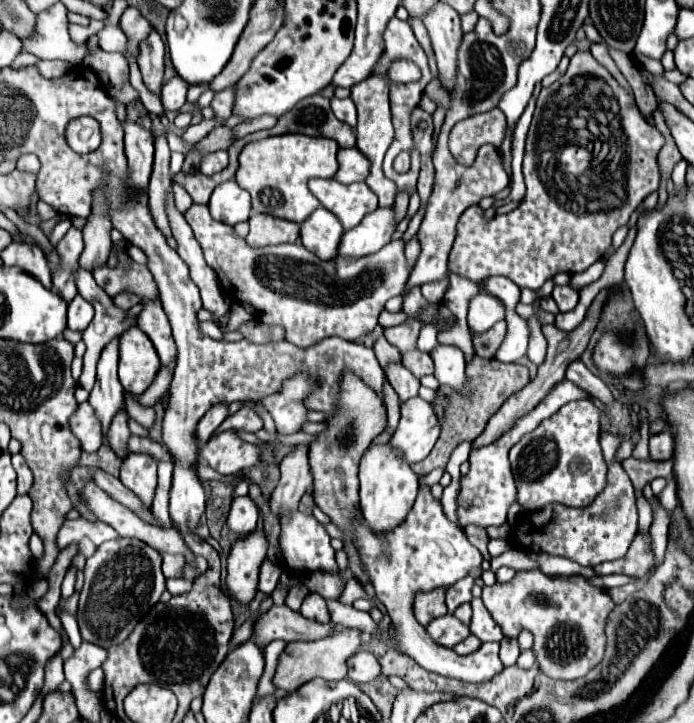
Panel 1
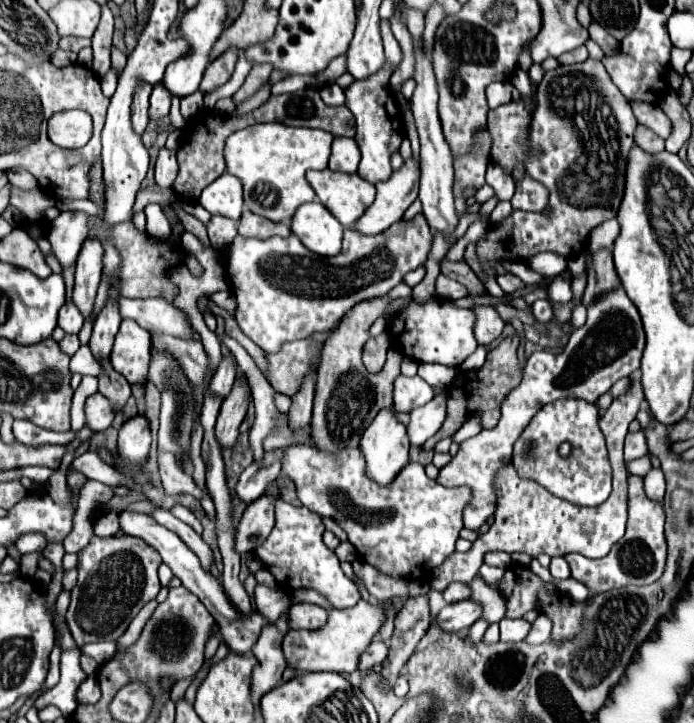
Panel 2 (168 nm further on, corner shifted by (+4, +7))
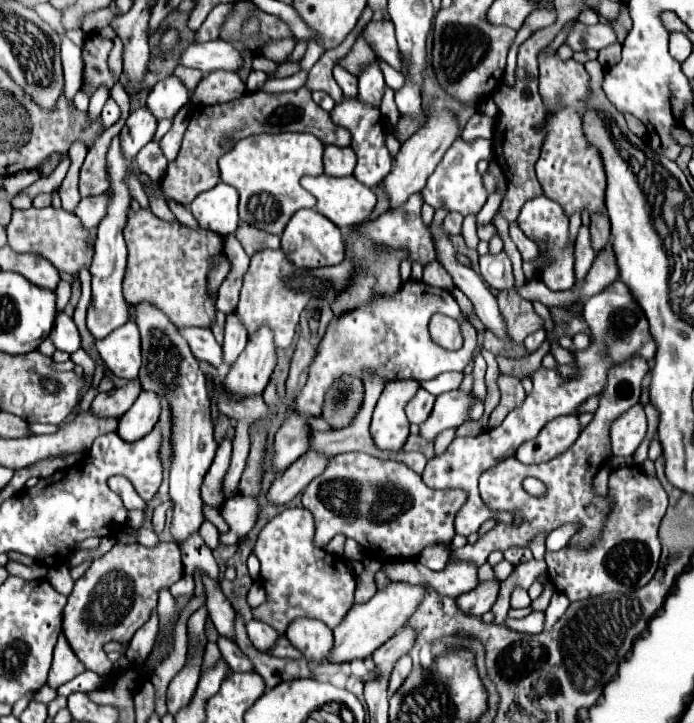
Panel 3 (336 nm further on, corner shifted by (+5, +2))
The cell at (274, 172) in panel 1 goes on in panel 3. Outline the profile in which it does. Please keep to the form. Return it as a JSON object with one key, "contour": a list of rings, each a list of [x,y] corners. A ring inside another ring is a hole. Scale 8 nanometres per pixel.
{"contour":[[[282,132],[282,134],[248,136],[244,140],[238,140],[234,144],[234,148],[218,160],[218,164],[220,164],[222,182],[234,186],[240,194],[240,220],[248,222],[250,226],[256,226],[264,232],[282,234],[294,212],[298,212],[302,208],[314,208],[316,198],[300,186],[300,178],[306,174],[320,176],[324,172],[322,158],[324,158],[324,144],[320,144],[320,140],[316,140],[316,136]]]}

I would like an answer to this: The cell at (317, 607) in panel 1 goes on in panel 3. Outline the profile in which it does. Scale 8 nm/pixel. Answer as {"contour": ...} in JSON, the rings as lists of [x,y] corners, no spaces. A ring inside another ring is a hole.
{"contour":[[[296,618],[286,630],[286,638],[310,660],[322,660],[332,648],[332,630],[316,618]]]}

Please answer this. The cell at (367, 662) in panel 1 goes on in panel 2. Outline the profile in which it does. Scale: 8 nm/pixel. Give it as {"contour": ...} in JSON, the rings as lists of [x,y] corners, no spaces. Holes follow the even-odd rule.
{"contour":[[[373,640],[369,649],[361,655],[361,663],[359,663],[359,671],[369,671],[373,669],[373,665],[381,665],[387,659],[389,647],[383,641]]]}

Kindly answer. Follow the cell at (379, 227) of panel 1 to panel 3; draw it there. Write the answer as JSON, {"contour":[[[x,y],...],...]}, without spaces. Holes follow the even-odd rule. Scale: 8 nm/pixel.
{"contour":[[[440,112],[434,114],[432,118],[428,118],[428,124],[424,128],[420,128],[416,134],[412,134],[400,148],[392,172],[380,182],[380,188],[384,190],[390,206],[388,212],[394,208],[400,208],[412,194],[422,192],[428,176],[436,170],[436,166],[440,164],[444,152],[450,148],[450,144],[456,140],[456,130],[458,130],[458,122],[450,112]]]}

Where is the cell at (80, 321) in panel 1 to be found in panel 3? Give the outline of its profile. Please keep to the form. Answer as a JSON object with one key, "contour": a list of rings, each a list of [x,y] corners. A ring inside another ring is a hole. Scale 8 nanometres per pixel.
{"contour":[[[60,312],[56,316],[56,322],[54,322],[54,328],[52,328],[50,340],[54,342],[54,346],[58,350],[64,350],[68,354],[72,354],[72,352],[76,352],[80,348],[78,328],[76,328],[74,320],[70,316],[66,316],[64,312]]]}

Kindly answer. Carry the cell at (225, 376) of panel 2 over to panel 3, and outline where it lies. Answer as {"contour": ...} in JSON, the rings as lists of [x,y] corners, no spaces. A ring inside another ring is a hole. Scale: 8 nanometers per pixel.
{"contour":[[[232,312],[228,314],[226,318],[226,332],[224,332],[224,344],[222,344],[222,350],[224,350],[224,370],[232,366],[232,360],[236,360],[240,356],[240,352],[244,350],[248,342],[248,334],[244,330],[244,326],[240,324],[238,316]]]}

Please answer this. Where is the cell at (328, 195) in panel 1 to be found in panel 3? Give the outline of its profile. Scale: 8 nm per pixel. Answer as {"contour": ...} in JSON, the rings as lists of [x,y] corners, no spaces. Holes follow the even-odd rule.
{"contour":[[[322,174],[322,176],[316,176],[316,178],[304,176],[302,186],[318,200],[316,210],[320,214],[324,214],[328,220],[332,220],[340,228],[354,226],[354,224],[360,224],[360,222],[368,220],[370,214],[374,212],[374,206],[376,206],[374,190],[360,184],[354,176],[344,176],[344,178],[332,178],[328,174]]]}

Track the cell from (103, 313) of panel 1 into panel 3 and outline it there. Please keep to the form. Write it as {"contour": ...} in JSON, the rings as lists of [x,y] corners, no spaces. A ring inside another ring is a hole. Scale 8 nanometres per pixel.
{"contour":[[[180,328],[180,336],[184,336],[184,340],[188,342],[192,354],[202,360],[208,362],[212,366],[222,366],[222,346],[214,340],[214,334],[210,328]]]}

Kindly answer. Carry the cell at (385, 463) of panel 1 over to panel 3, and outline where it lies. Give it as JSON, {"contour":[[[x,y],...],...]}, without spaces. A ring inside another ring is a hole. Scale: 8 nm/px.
{"contour":[[[416,380],[388,382],[372,414],[370,434],[380,450],[400,452],[408,438],[410,422],[404,414],[406,402],[416,394],[420,384]]]}

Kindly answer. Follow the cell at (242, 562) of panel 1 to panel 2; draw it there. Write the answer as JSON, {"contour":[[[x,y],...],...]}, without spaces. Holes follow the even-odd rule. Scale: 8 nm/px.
{"contour":[[[263,493],[257,501],[249,503],[249,507],[241,517],[241,523],[237,525],[235,543],[239,553],[249,553],[267,539],[267,535],[275,525],[273,505],[277,499],[279,499],[277,493],[271,493],[271,495]]]}

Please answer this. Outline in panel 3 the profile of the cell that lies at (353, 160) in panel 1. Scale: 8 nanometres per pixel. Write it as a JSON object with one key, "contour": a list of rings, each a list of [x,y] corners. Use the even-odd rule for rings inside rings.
{"contour":[[[326,146],[324,150],[324,172],[328,176],[350,176],[356,166],[356,154],[352,148]]]}

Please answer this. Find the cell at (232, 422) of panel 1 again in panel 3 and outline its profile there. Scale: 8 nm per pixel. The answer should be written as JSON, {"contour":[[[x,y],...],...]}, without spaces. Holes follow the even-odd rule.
{"contour":[[[204,522],[204,526],[200,526],[200,536],[204,538],[204,542],[214,550],[216,546],[218,546],[218,536],[220,536],[220,532],[218,532],[218,528],[212,524],[212,522]]]}

